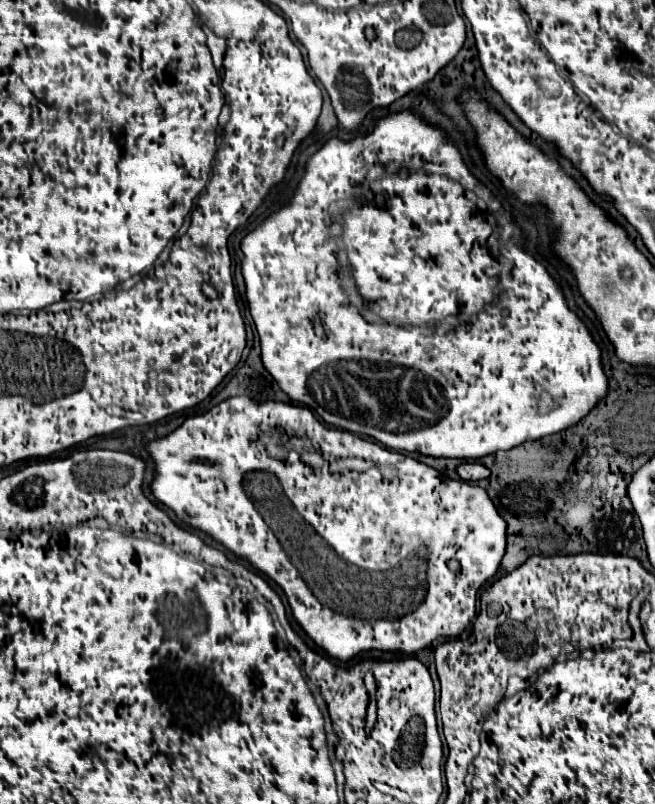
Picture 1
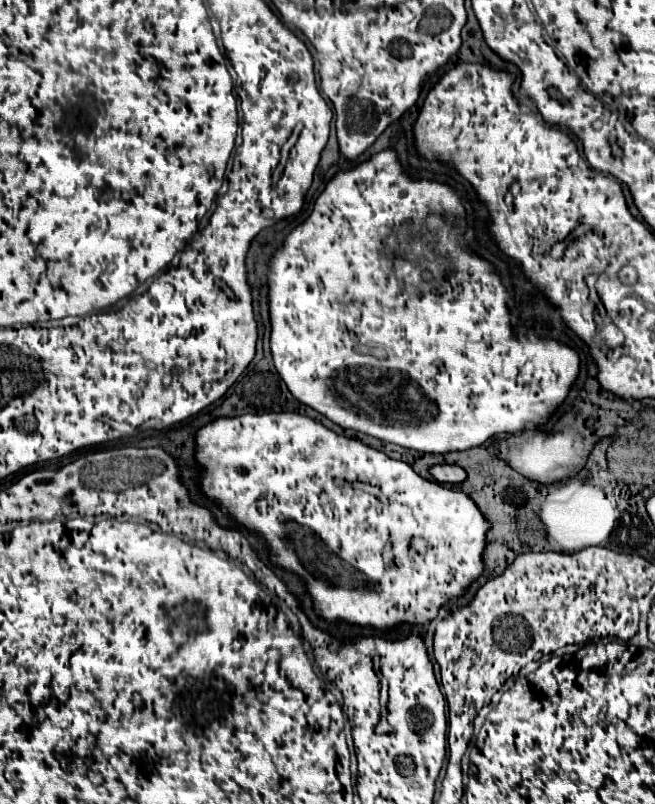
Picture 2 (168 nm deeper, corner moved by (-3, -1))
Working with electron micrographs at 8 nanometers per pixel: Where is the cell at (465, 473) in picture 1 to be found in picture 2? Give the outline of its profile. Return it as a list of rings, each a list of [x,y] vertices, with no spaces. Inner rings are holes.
[[[435,464],[429,468],[429,474],[439,484],[459,484],[467,478],[465,470],[455,466],[455,464]]]

